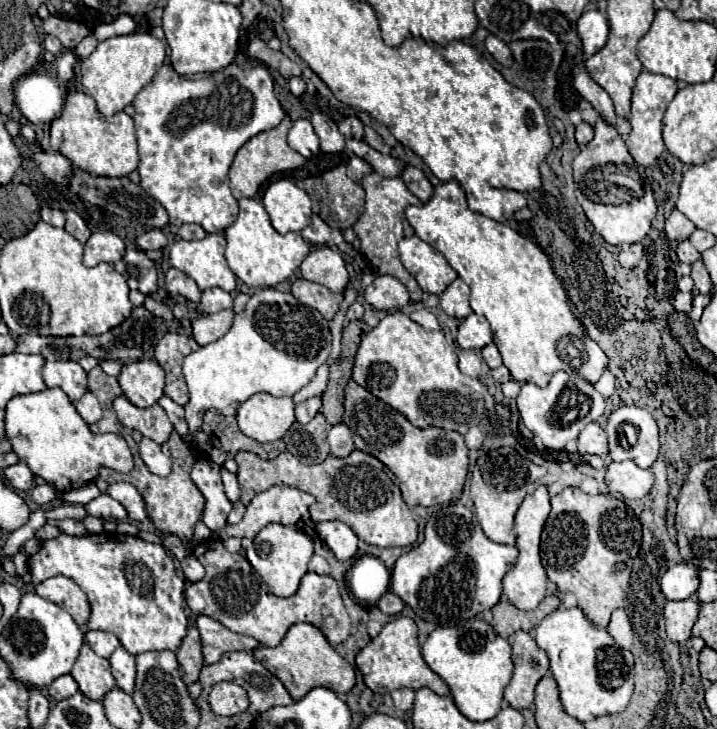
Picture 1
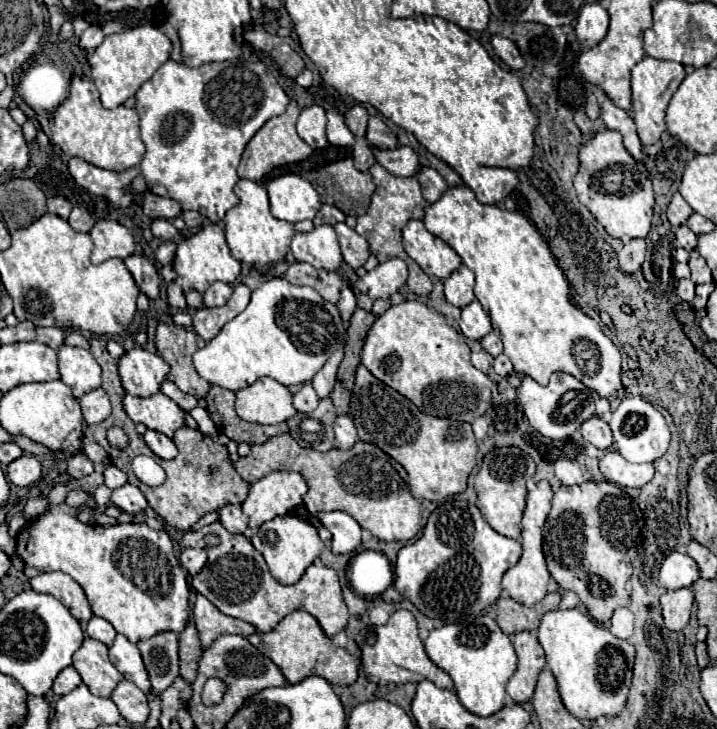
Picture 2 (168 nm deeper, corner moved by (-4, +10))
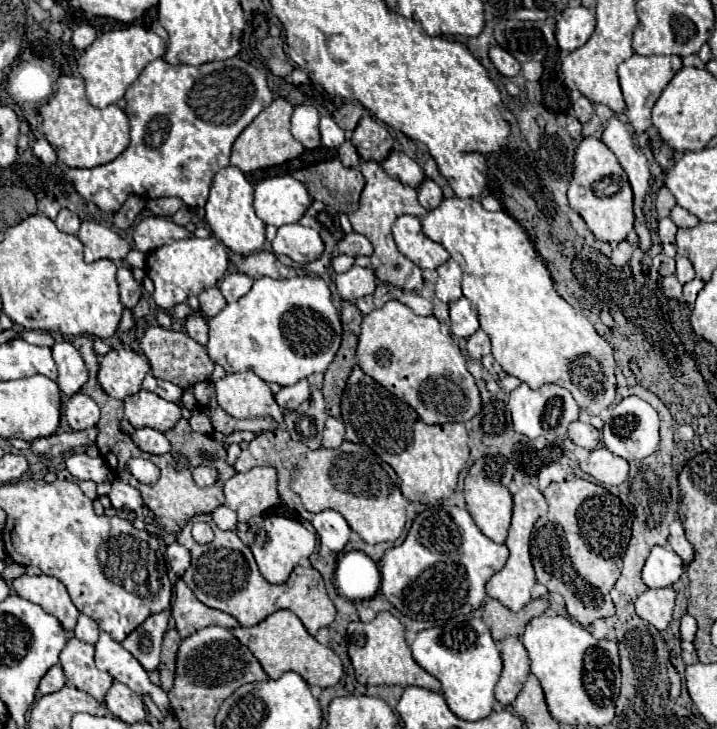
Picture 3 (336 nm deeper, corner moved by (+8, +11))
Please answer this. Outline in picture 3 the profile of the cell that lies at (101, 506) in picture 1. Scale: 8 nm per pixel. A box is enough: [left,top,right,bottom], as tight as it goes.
[110,479,142,511]

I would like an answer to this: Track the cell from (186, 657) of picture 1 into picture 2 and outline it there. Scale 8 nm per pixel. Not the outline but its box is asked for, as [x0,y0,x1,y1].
[178,624,202,684]

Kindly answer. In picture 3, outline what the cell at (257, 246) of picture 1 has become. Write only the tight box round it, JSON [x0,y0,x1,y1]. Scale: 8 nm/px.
[206,165,266,257]

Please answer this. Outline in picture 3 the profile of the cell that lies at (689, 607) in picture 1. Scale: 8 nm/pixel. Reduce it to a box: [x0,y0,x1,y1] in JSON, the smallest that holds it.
[636,587,676,631]

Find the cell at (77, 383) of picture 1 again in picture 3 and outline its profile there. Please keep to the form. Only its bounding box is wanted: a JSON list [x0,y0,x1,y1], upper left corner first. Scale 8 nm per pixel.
[52,341,88,397]

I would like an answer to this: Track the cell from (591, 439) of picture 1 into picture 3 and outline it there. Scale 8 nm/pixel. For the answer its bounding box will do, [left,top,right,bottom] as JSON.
[568,419,600,451]

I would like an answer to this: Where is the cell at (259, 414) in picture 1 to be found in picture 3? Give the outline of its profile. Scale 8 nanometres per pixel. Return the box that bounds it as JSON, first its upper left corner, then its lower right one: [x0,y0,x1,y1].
[214,373,282,423]

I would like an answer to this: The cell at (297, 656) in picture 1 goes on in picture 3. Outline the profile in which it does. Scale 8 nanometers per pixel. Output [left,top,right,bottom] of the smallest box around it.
[232,611,342,687]

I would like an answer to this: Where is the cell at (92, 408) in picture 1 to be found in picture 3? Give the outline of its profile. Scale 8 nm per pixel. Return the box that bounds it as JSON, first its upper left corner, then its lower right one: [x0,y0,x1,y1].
[66,393,100,431]

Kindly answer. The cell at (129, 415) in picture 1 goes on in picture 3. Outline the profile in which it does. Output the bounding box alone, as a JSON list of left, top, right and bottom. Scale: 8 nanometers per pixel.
[124,389,180,433]

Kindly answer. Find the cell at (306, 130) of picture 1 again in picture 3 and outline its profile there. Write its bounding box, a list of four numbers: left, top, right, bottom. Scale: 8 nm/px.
[292,105,320,149]

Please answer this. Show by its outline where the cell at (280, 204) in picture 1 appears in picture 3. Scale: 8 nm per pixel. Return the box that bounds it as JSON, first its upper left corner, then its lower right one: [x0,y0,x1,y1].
[254,175,310,227]

